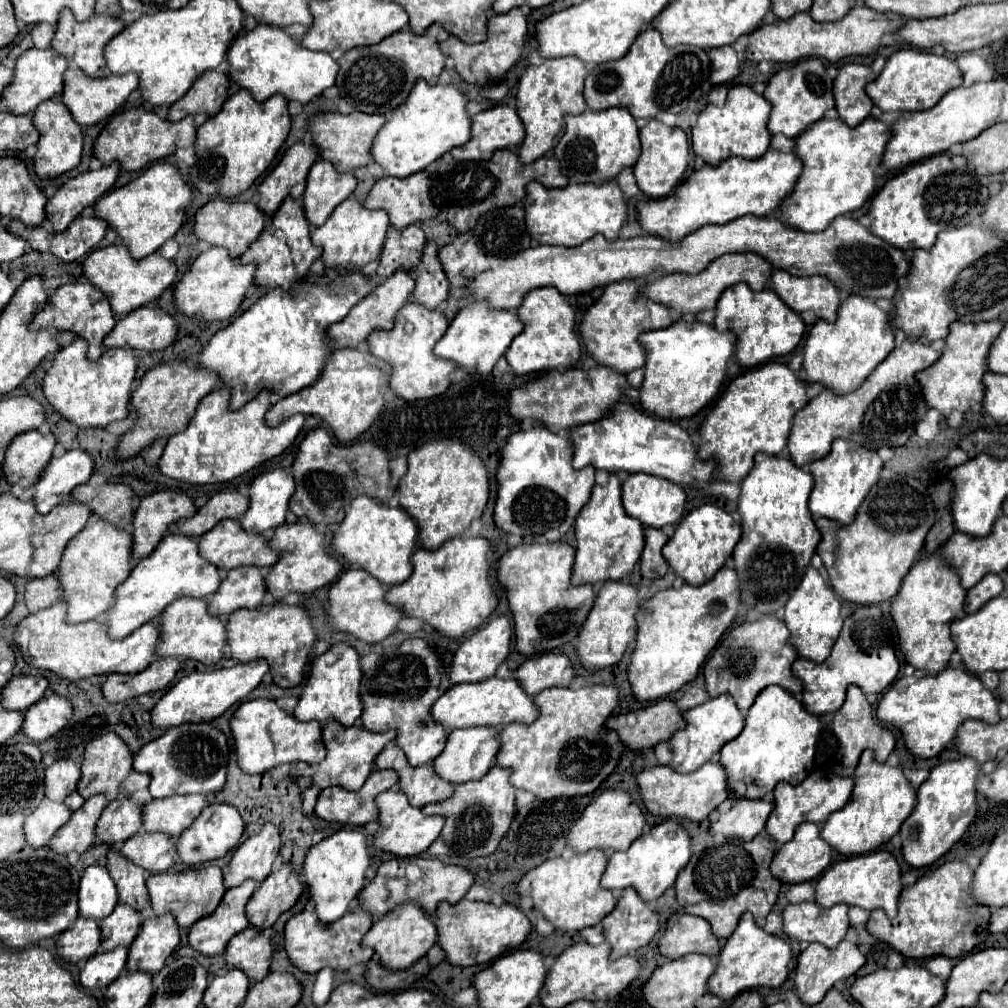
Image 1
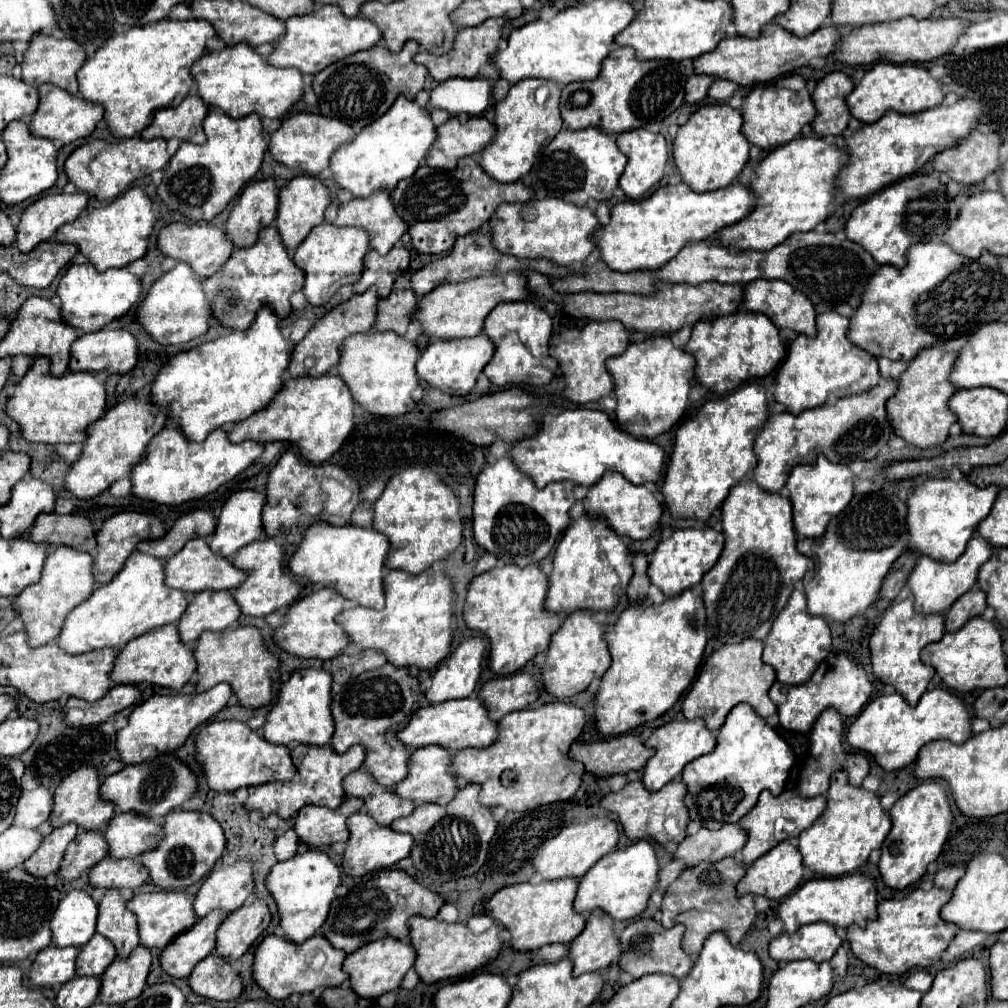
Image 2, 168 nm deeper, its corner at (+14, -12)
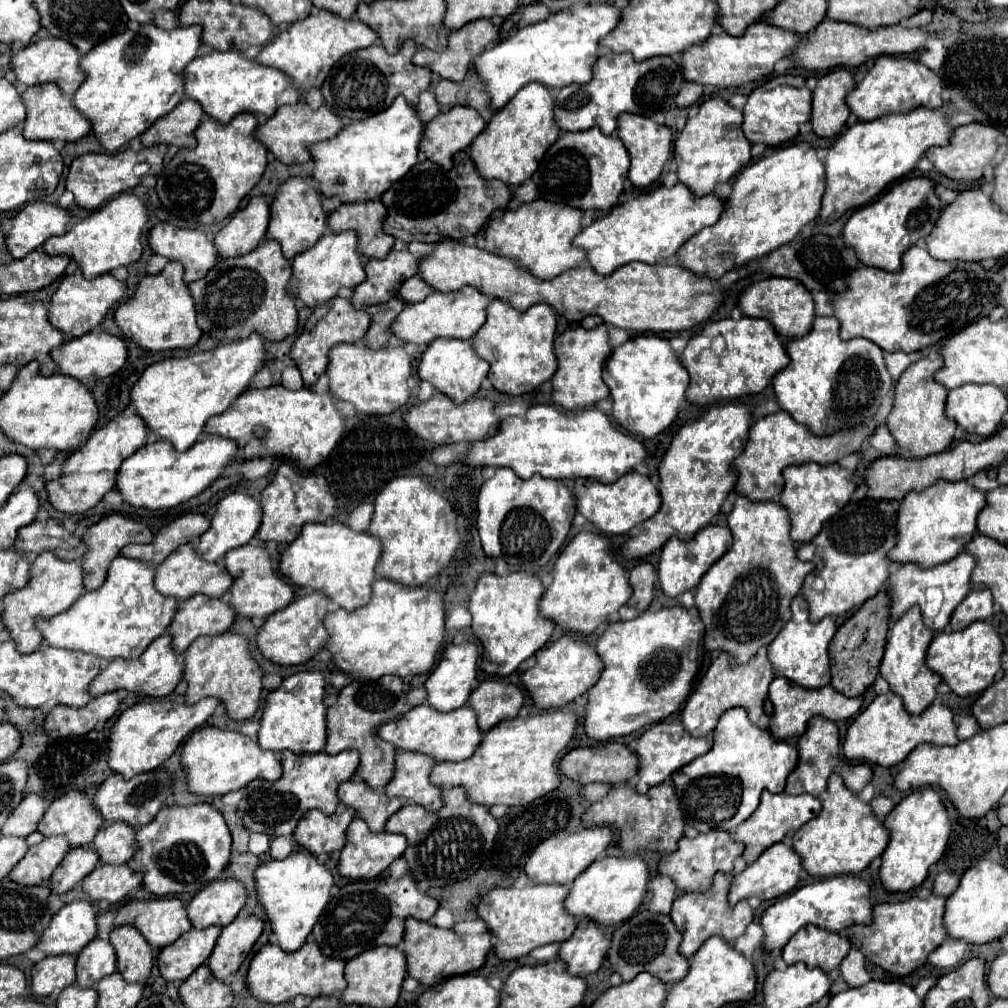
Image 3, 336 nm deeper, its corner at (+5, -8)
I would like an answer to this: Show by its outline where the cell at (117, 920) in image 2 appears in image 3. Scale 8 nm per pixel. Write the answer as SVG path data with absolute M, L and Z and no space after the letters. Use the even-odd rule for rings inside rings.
M128 925L116 927L110 933L110 943L116 951L116 971L128 981L128 983L148 983L154 957L152 949L146 943L146 939Z

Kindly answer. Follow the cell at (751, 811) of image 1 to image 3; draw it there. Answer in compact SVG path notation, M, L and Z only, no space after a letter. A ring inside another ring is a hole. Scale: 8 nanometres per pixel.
M708 831L708 833L702 833L698 835L696 839L688 839L688 837L682 837L678 841L678 849L670 855L662 855L660 863L658 863L658 875L666 875L670 877L676 887L678 887L678 893L686 893L686 891L706 891L712 883L712 877L718 873L718 871L726 871L726 873L732 873L734 869L734 859L740 857L744 851L744 845L742 843L736 843L732 841L730 833L726 831Z

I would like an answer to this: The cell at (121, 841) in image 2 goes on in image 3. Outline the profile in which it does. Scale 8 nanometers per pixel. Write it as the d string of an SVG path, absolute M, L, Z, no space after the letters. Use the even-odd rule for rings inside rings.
M122 821L110 823L98 831L88 847L100 857L102 863L122 865L136 853L134 827Z

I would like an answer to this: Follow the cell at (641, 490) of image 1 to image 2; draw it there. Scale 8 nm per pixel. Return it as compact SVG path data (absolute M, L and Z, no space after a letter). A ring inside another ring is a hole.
M607 471L603 479L589 489L585 497L585 511L597 517L603 517L609 523L609 527L615 529L617 535L643 541L657 531L661 515L663 515L663 505L645 485L637 487L629 483L623 475L617 475L617 471Z

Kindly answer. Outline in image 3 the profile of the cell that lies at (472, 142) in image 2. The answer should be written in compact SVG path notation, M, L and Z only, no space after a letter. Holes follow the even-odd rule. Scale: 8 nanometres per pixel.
M454 105L450 111L442 111L430 123L426 123L426 135L422 135L420 151L426 159L450 169L452 157L482 133L486 121L474 107Z

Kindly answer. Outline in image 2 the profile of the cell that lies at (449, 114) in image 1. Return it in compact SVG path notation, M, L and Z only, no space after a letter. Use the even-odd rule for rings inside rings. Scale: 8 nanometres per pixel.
M401 95L385 115L375 119L369 127L363 127L349 145L341 145L339 151L335 151L329 169L333 171L335 181L355 197L369 197L377 189L393 191L401 179L407 179L417 171L435 141L437 127L433 125L429 111Z

